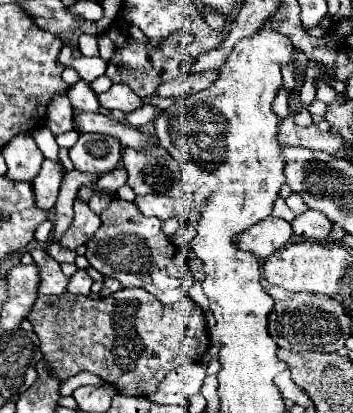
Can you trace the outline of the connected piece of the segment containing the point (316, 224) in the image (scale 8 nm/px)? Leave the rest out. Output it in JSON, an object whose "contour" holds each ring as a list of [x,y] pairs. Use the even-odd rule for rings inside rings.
{"contour":[[[307,210],[305,214],[297,216],[291,222],[293,232],[301,238],[301,240],[327,240],[331,230],[333,230],[333,222],[327,220],[321,212],[315,210]]]}

